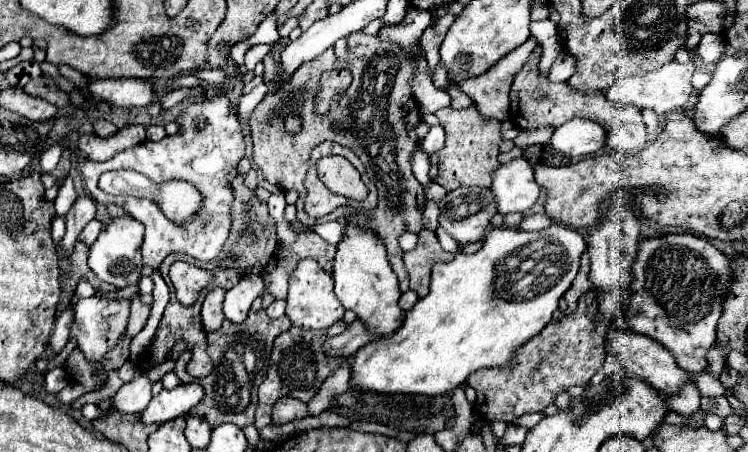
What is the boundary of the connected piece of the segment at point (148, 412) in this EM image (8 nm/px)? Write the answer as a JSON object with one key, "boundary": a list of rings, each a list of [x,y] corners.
{"boundary":[[[181,383],[175,389],[163,389],[151,399],[147,409],[141,413],[145,423],[165,423],[169,419],[187,415],[203,399],[203,387],[199,383]]]}

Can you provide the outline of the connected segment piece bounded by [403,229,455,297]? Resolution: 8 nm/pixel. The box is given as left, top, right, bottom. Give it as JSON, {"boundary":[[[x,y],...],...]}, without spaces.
{"boundary":[[[423,229],[419,233],[419,243],[413,251],[407,251],[403,255],[405,267],[411,277],[411,289],[417,291],[419,297],[425,297],[429,293],[429,279],[431,279],[431,267],[437,261],[451,261],[455,255],[441,249],[437,237],[433,231]]]}

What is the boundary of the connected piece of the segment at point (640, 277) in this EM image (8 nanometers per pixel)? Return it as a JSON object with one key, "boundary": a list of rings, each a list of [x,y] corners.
{"boundary":[[[667,233],[645,239],[639,243],[631,281],[633,303],[639,307],[639,313],[627,315],[627,325],[669,349],[681,369],[701,373],[707,367],[705,353],[715,343],[715,329],[729,285],[729,259],[703,237]]]}

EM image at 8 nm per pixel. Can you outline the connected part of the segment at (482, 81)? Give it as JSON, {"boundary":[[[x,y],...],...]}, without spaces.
{"boundary":[[[529,37],[519,49],[507,53],[491,69],[473,79],[465,79],[459,84],[454,84],[455,87],[475,101],[475,107],[483,117],[505,121],[509,117],[507,111],[511,81],[519,67],[523,67],[525,59],[535,49],[535,45],[537,45],[535,37]]]}

